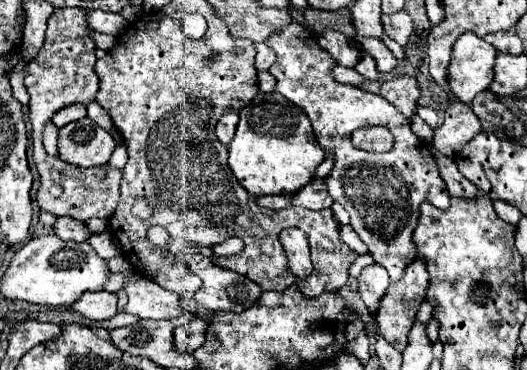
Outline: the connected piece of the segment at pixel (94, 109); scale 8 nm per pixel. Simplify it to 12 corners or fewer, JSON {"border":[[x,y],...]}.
{"border":[[96,101],[88,105],[88,117],[108,133],[114,123],[104,107]]}

